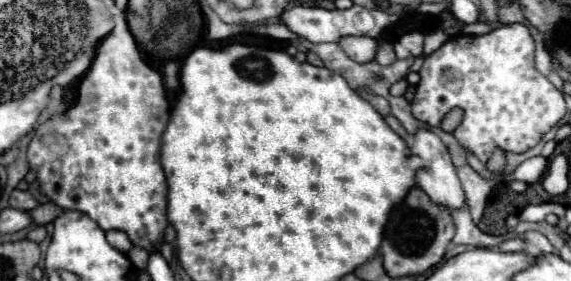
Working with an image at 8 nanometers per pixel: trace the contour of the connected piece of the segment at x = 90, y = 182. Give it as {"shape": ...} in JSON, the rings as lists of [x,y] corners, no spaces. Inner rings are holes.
{"shape":[[[113,16],[115,18],[115,26],[111,30],[111,34],[107,34],[107,38],[103,38],[103,42],[99,42],[97,46],[97,52],[95,52],[95,58],[87,70],[87,74],[79,80],[79,98],[77,98],[77,104],[71,106],[69,110],[65,112],[59,112],[55,116],[51,116],[49,120],[45,120],[43,124],[37,126],[35,130],[35,136],[33,140],[29,142],[27,146],[27,162],[29,162],[29,168],[37,174],[37,180],[39,180],[39,186],[41,186],[41,192],[51,200],[55,202],[59,208],[63,210],[77,210],[77,212],[83,212],[87,214],[91,220],[99,222],[99,226],[103,230],[121,230],[129,236],[129,240],[135,244],[135,246],[141,246],[149,252],[155,252],[155,246],[163,242],[163,230],[167,226],[167,216],[165,216],[165,208],[167,208],[167,180],[165,180],[165,172],[163,172],[163,166],[159,162],[159,146],[161,146],[161,134],[169,122],[169,92],[165,88],[165,82],[163,82],[163,74],[155,68],[151,68],[139,54],[137,46],[135,46],[135,40],[125,24],[125,18],[123,16]]]}

